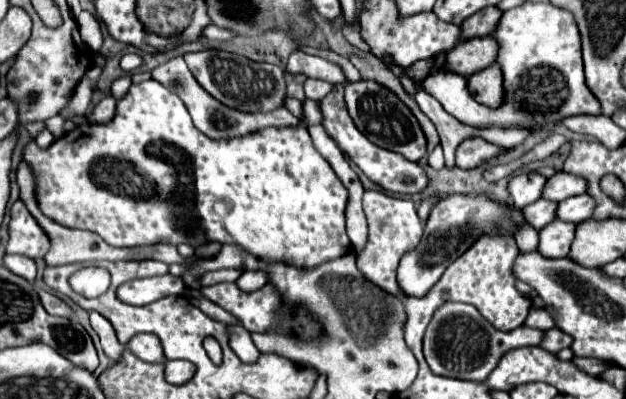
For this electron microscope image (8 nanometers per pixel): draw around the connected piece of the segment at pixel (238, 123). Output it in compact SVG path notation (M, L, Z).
M175 57L175 59L159 65L157 69L153 69L153 79L159 81L161 85L165 85L167 89L171 89L175 95L179 95L183 99L183 103L187 105L187 109L193 117L195 127L211 139L233 139L233 137L243 137L247 133L253 133L253 131L259 131L259 129L267 127L279 129L279 127L297 127L299 125L299 119L295 115L291 115L285 107L279 107L269 111L269 113L253 113L251 115L251 113L241 113L241 111L235 111L235 109L229 109L229 107L221 105L213 97L209 97L207 91L201 89L201 85L191 75L191 71L183 57Z

